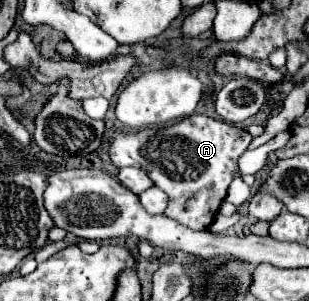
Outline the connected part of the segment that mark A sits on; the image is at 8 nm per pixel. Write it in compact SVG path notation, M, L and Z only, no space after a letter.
M195 113L169 127L119 133L107 153L117 169L129 165L143 169L151 181L169 195L165 209L169 219L193 231L201 231L213 223L227 195L227 187L233 181L233 173L237 171L237 161L247 151L251 139L253 137L237 125Z

